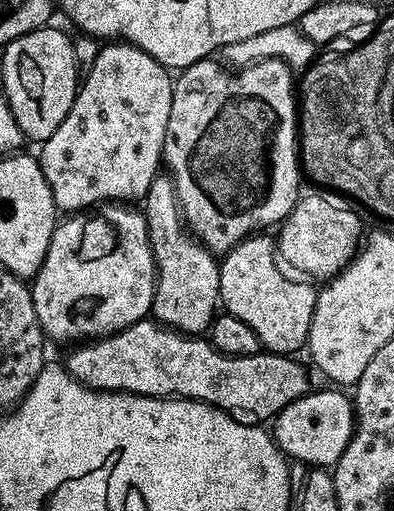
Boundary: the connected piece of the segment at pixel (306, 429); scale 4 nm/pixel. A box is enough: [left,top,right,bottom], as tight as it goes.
[272,388,355,468]

